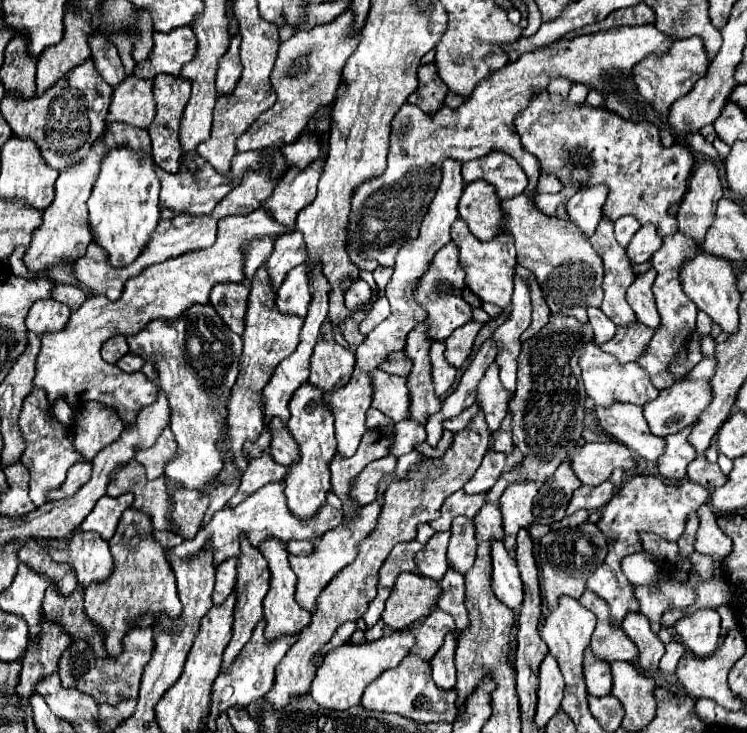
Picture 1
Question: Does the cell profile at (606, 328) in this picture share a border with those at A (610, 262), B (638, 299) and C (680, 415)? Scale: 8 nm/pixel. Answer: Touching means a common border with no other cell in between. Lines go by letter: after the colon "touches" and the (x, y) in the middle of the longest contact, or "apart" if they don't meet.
A: touches (607, 316)
B: apart
C: apart

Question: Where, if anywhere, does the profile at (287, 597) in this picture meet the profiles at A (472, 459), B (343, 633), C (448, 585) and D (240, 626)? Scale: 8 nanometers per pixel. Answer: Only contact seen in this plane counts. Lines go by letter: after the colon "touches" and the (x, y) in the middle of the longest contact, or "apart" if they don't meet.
A: touches (309, 622)
B: apart
C: apart
D: touches (268, 579)

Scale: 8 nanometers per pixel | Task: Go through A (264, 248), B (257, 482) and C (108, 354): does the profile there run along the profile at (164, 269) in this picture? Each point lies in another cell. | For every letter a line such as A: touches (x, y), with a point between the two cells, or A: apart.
A: touches (244, 253)
B: apart
C: touches (104, 343)

